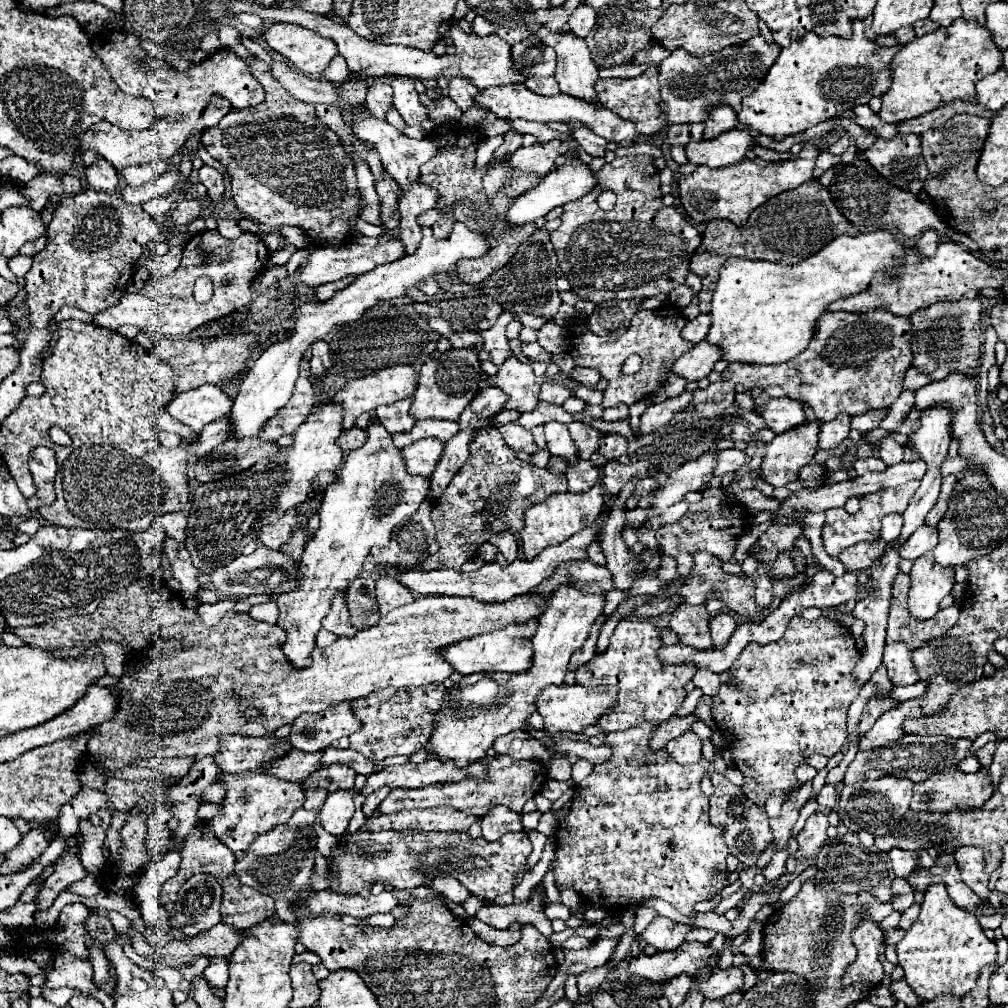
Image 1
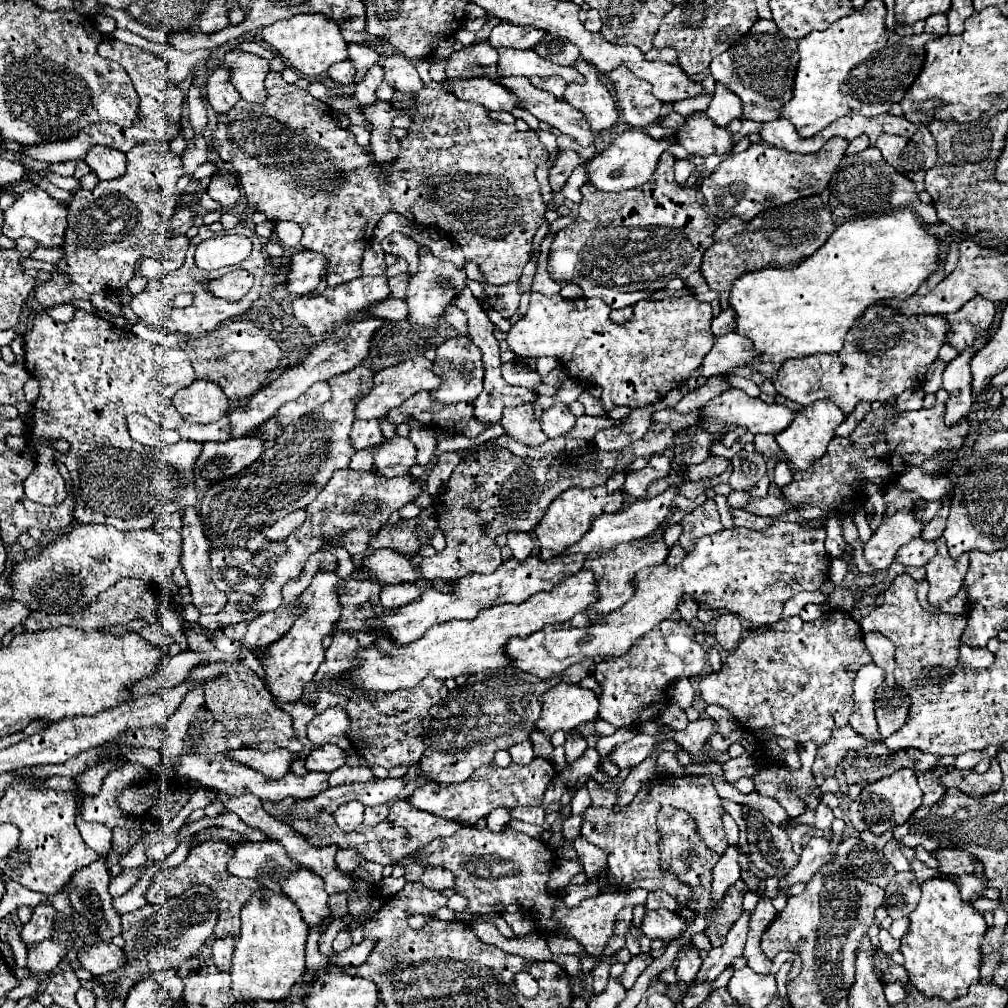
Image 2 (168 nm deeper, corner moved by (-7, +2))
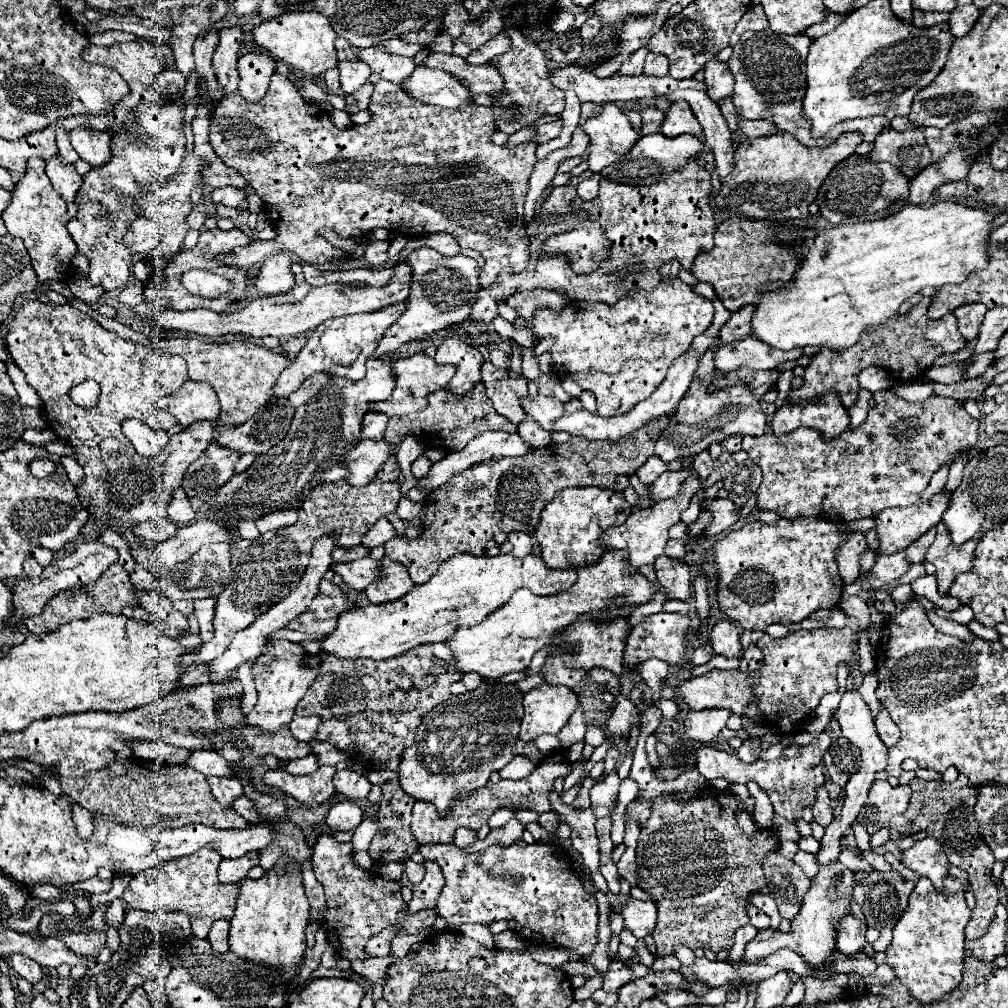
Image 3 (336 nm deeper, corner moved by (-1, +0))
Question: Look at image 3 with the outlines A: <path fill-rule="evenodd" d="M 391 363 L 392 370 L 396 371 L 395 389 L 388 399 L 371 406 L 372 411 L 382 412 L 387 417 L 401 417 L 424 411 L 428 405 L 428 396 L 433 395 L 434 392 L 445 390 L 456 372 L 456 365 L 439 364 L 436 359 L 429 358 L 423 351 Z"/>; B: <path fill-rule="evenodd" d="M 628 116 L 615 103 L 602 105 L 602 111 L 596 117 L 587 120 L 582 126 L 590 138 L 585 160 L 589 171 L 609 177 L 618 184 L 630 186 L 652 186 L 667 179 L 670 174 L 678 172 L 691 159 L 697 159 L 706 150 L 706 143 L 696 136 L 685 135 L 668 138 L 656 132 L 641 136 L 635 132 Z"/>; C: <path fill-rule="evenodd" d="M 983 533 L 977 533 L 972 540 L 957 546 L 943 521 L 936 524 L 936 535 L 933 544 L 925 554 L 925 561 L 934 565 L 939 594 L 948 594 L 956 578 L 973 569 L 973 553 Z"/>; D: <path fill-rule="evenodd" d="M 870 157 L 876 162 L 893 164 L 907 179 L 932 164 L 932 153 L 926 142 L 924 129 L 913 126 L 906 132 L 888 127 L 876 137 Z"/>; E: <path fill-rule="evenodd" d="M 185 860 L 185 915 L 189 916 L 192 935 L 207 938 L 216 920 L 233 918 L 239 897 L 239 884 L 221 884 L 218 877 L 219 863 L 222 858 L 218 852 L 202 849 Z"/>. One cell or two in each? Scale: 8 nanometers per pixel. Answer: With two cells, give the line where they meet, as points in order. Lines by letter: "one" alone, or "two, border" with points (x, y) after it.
A: one
B: two, border (642, 137), (627, 153), (606, 166), (600, 173)
C: one
D: one
E: one

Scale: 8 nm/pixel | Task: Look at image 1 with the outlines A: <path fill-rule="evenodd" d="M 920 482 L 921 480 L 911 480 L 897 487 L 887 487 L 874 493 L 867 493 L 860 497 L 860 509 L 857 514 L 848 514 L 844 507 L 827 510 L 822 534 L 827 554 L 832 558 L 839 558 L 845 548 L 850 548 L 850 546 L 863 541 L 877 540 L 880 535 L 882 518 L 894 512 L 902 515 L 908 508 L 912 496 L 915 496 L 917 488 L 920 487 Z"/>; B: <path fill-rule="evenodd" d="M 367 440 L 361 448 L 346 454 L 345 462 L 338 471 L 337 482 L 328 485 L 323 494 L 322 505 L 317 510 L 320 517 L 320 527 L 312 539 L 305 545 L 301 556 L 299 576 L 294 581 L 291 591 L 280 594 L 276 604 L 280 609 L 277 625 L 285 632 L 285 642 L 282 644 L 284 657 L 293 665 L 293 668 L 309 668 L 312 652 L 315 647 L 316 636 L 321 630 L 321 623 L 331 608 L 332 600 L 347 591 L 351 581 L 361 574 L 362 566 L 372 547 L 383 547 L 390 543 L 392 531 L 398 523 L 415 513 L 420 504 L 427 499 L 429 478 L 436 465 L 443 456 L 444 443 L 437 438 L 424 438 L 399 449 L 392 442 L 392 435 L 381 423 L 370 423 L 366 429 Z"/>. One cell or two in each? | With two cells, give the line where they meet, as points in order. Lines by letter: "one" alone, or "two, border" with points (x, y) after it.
A: one
B: two, border (401, 449), (401, 460), (404, 469), (409, 473), (423, 475), (428, 478)

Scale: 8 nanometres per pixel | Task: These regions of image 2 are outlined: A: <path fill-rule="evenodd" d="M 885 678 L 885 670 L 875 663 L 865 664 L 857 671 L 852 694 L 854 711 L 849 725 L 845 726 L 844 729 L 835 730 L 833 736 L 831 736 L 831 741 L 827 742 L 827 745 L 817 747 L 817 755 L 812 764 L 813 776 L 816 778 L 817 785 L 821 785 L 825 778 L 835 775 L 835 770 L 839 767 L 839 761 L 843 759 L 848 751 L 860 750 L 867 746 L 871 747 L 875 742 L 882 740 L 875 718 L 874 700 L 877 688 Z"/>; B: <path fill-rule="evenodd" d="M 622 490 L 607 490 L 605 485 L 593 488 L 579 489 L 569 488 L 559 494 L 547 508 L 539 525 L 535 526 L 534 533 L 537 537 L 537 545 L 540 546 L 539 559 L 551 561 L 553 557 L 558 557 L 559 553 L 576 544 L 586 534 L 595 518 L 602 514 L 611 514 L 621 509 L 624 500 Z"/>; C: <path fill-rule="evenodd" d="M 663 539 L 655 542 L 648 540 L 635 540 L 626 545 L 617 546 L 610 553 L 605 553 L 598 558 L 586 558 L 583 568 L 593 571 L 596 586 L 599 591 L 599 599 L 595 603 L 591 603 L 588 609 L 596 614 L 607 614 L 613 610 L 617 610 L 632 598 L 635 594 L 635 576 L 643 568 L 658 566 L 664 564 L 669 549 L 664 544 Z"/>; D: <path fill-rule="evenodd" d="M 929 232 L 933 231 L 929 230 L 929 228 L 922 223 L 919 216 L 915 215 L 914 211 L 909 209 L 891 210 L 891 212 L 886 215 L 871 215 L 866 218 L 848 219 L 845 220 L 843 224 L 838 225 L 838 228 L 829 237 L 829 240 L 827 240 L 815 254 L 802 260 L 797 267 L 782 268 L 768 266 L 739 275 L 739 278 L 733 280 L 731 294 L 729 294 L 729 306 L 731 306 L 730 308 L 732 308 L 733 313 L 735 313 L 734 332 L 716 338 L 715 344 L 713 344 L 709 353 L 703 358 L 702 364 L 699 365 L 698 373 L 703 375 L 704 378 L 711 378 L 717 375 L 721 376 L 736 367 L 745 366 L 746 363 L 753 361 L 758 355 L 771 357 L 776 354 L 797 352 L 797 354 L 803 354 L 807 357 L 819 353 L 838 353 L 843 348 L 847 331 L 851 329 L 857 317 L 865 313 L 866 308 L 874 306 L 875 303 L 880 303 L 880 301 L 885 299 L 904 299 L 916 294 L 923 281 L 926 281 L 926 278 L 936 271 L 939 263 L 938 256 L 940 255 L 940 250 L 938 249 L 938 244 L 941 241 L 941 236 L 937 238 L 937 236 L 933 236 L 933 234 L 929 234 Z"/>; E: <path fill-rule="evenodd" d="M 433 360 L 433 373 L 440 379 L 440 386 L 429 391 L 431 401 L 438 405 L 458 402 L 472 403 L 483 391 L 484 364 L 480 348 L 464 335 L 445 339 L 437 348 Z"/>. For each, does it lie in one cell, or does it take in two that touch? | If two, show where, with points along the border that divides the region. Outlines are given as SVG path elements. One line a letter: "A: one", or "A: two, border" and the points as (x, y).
A: two, border (849, 725), (862, 735), (874, 742)
B: one
C: one
D: two, border (733, 332), (748, 338), (758, 354)
E: one

